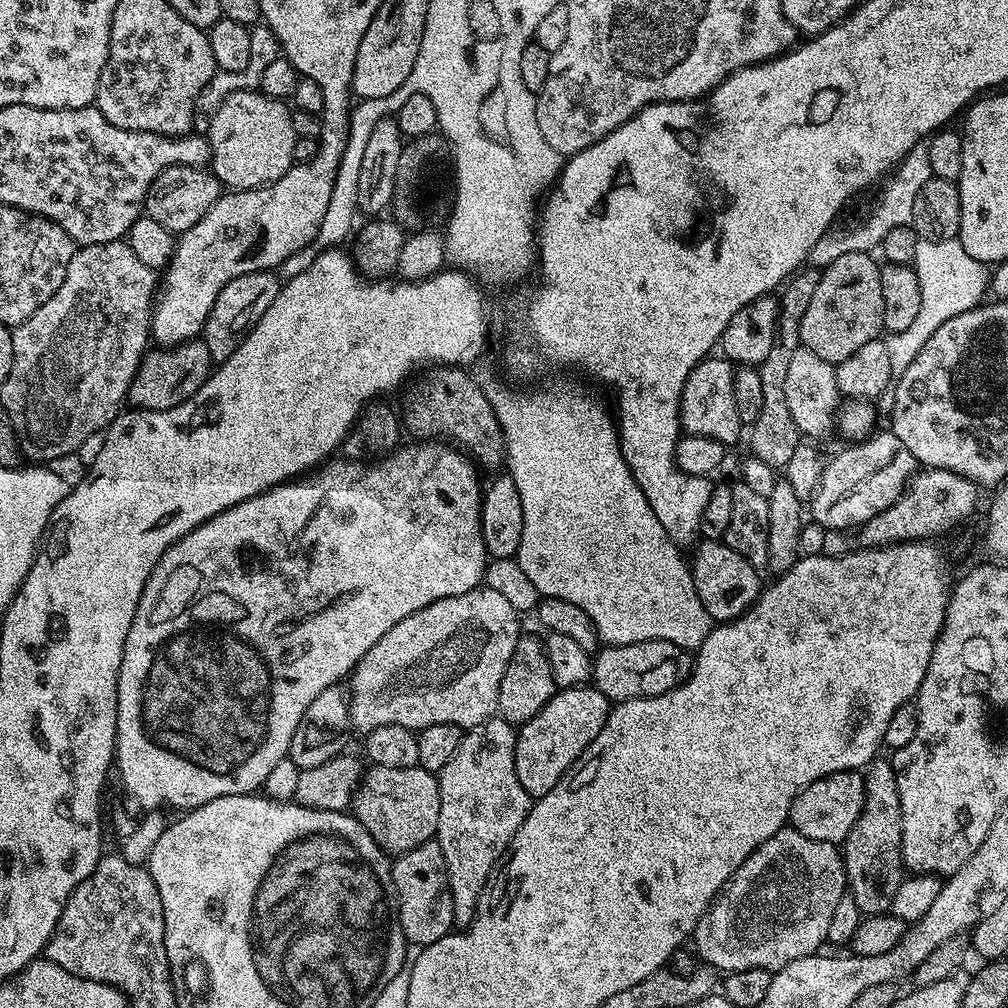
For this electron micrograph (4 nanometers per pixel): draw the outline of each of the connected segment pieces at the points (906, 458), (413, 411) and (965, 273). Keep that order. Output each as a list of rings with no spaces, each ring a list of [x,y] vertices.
[[[891,430],[877,431],[866,442],[852,442],[845,452],[836,456],[836,468],[825,463],[815,481],[815,492],[810,499],[810,516],[827,530],[848,530],[865,524],[870,518],[882,514],[897,500],[916,475],[918,465],[914,454],[898,442]]]
[[[460,366],[429,367],[415,381],[417,384],[408,396],[404,412],[402,408],[402,424],[416,438],[450,438],[451,443],[466,450],[481,469],[496,468],[506,460],[504,431],[483,387],[478,380],[476,384],[475,378],[468,372],[471,371]]]
[[[959,239],[921,240],[918,242],[914,267],[918,274],[918,286],[922,290],[922,306],[918,306],[918,315],[907,330],[891,333],[887,337],[887,354],[890,357],[890,370],[893,377],[906,374],[906,366],[918,358],[926,340],[942,322],[950,322],[958,314],[976,308],[985,299],[990,288],[990,272],[982,262],[970,258]]]

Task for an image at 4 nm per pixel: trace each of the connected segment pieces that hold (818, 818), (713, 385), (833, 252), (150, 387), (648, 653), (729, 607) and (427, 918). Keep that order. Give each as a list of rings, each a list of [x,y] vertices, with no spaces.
[[[849,770],[835,772],[829,776],[810,782],[810,786],[802,788],[794,798],[792,808],[788,812],[791,827],[796,828],[806,838],[814,838],[818,842],[830,842],[843,845],[850,834],[864,801],[864,778],[859,771]]]
[[[712,354],[700,360],[686,378],[680,395],[680,426],[689,436],[705,436],[722,442],[725,446],[741,443],[742,425],[738,406],[734,406],[734,374],[731,360],[720,354]]]
[[[919,142],[915,143],[897,165],[895,172],[887,179],[885,183],[887,186],[873,210],[868,211],[860,222],[846,229],[841,235],[829,232],[824,237],[818,238],[818,242],[814,242],[814,247],[805,260],[807,267],[823,270],[844,254],[875,251],[880,246],[882,238],[886,237],[887,232],[894,230],[895,227],[912,223],[914,201],[918,198],[918,193],[922,187],[926,186],[926,182],[933,178],[929,150],[922,148]]]
[[[203,339],[189,340],[186,344],[164,346],[160,352],[149,351],[140,361],[140,371],[136,373],[128,387],[127,403],[140,410],[157,412],[170,410],[189,400],[214,371],[214,361]]]
[[[665,640],[610,644],[601,647],[592,656],[591,683],[609,702],[666,694],[688,679],[692,673],[693,659],[693,653],[689,649]]]
[[[701,539],[695,548],[696,557],[690,560],[692,581],[698,590],[698,598],[702,598],[702,606],[706,606],[706,614],[710,614],[714,622],[737,620],[760,596],[761,573],[754,566],[750,566],[750,562],[742,558],[742,554],[730,550],[730,546],[723,540]]]
[[[435,838],[422,842],[422,846],[414,846],[414,850],[404,852],[392,860],[392,888],[396,891],[396,914],[400,918],[400,928],[404,931],[405,941],[409,945],[433,944],[453,931],[454,909],[448,882],[448,867],[446,858],[442,858],[442,846]]]

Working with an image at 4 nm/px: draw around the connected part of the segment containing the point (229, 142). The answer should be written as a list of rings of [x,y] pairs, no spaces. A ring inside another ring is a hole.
[[[241,90],[230,94],[222,106],[211,113],[206,129],[212,148],[210,171],[228,190],[261,188],[280,180],[294,163],[293,109],[283,100],[275,100],[259,90]]]

